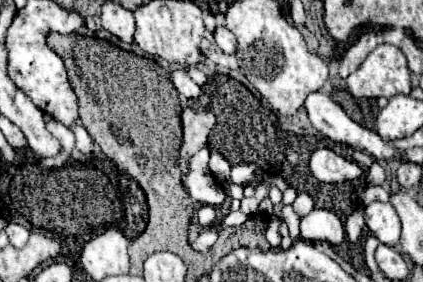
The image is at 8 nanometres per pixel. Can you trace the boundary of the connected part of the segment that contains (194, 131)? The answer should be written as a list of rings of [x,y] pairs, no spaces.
[[[182,105],[182,145],[178,149],[176,165],[182,169],[182,185],[190,173],[190,157],[202,149],[208,141],[208,133],[216,125],[216,115],[210,109],[194,111],[190,105]]]

